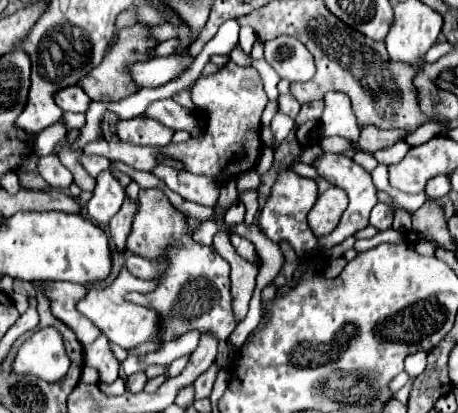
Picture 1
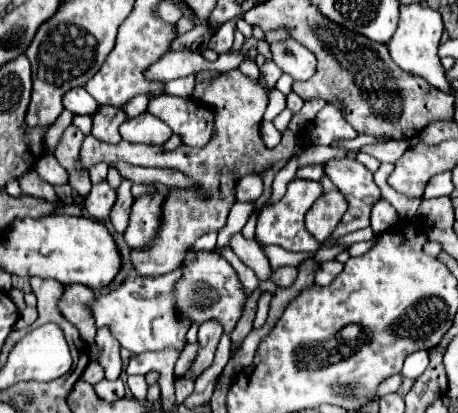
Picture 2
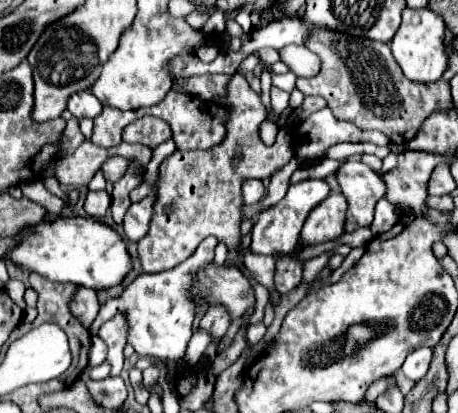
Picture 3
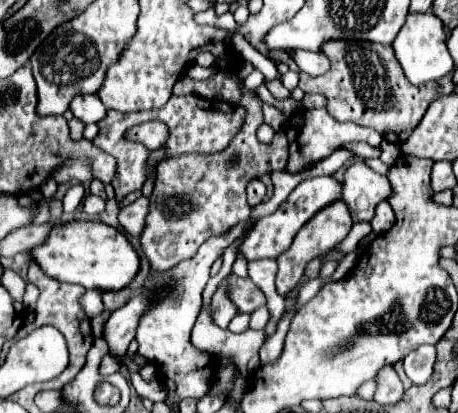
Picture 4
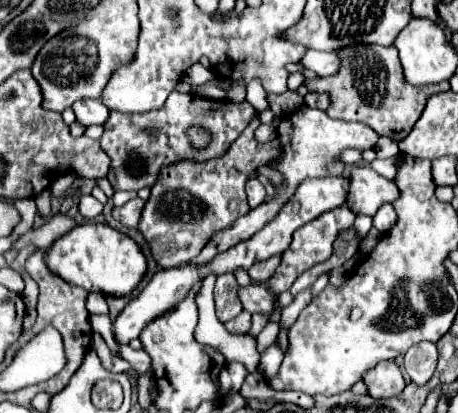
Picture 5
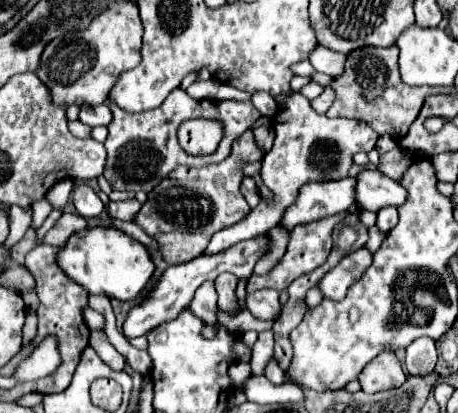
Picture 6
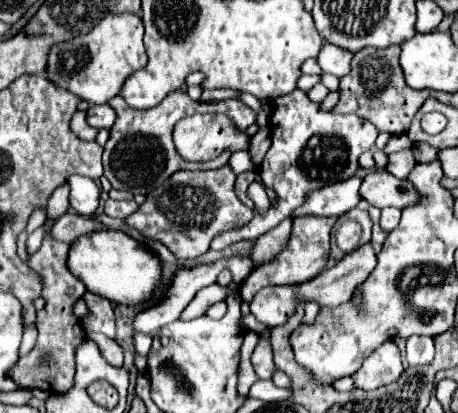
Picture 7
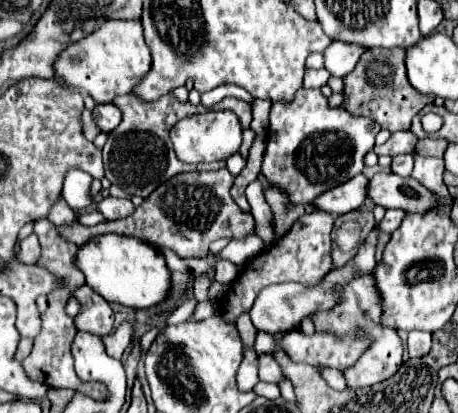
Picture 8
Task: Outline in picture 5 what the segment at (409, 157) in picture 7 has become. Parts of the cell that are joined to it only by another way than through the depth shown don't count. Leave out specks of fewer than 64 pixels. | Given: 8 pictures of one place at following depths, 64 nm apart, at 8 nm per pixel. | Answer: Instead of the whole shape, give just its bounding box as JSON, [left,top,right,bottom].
[370,158,402,180]

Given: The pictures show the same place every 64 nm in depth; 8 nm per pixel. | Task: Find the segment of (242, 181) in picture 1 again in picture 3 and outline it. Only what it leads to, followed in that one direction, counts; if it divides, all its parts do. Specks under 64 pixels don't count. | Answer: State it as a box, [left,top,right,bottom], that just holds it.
[242,180,266,204]

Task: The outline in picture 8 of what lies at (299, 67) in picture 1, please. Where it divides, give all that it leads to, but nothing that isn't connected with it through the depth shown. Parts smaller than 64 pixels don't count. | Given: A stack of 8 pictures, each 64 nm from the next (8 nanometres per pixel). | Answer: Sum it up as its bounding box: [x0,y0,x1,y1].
[324,40,366,76]

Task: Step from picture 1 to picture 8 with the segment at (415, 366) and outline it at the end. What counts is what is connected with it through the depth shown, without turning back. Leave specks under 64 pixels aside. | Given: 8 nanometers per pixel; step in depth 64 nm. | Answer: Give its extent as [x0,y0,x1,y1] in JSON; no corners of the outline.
[408,330,430,356]

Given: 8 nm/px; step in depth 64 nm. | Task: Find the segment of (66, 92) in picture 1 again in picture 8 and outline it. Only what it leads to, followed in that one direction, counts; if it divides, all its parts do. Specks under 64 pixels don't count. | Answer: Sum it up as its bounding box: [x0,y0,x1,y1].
[92,104,122,134]

